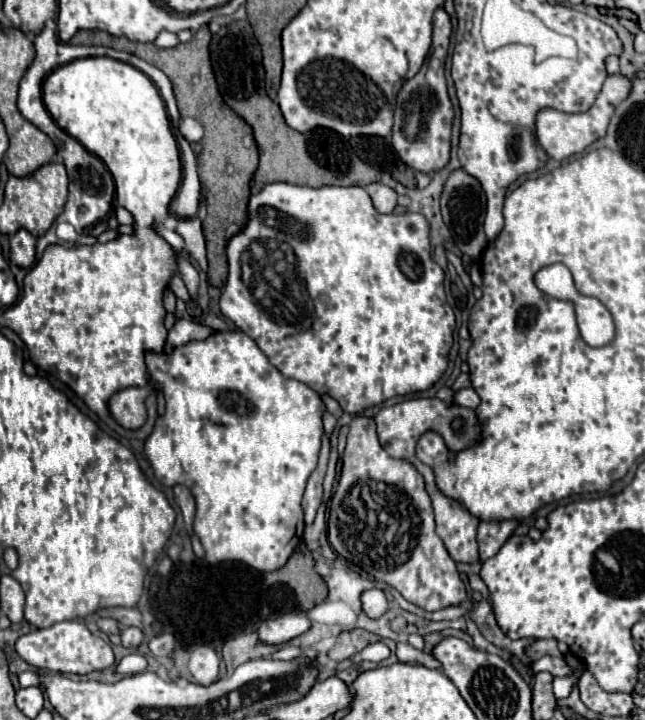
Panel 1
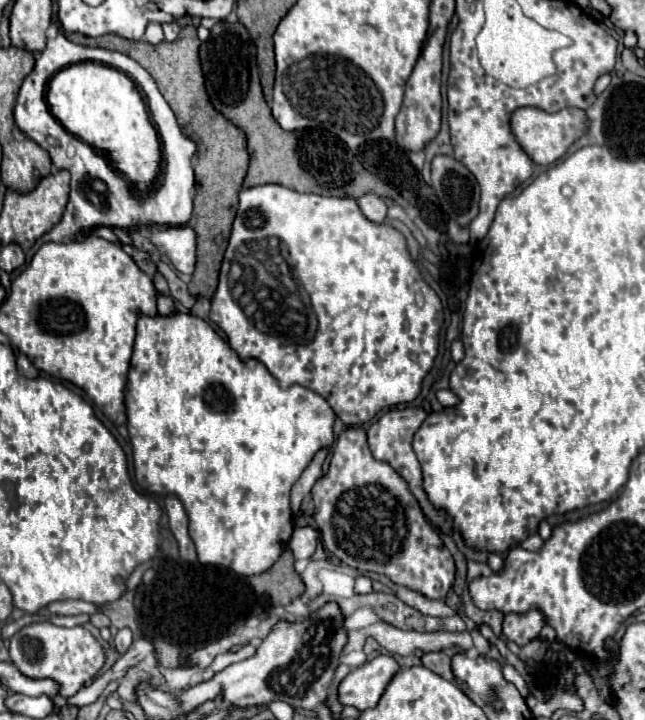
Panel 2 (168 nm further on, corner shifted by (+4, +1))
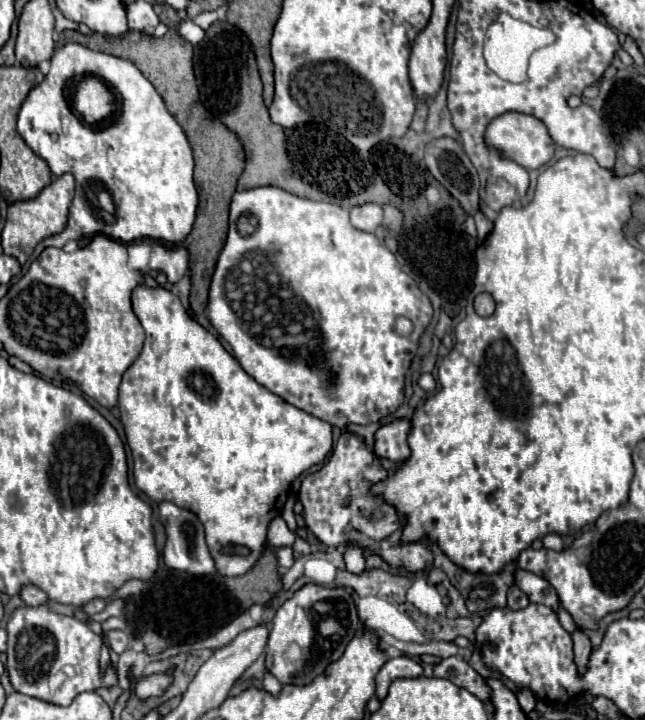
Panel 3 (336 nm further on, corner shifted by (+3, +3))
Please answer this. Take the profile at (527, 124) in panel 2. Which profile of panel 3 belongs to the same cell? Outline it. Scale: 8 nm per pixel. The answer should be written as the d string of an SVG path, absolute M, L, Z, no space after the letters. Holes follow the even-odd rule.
M506 112L506 114L494 118L490 122L484 138L490 146L502 150L504 156L512 158L526 170L542 168L546 162L550 162L554 158L554 152L556 152L556 144L552 140L552 136L548 136L546 124L542 120L538 120L536 116L528 116L528 114L520 114L520 112Z

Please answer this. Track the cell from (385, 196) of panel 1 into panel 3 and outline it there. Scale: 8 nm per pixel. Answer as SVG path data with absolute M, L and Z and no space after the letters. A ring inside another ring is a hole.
M376 202L354 206L350 210L352 226L358 230L364 230L364 232L376 232L376 228L382 224L382 218L384 218L382 206Z

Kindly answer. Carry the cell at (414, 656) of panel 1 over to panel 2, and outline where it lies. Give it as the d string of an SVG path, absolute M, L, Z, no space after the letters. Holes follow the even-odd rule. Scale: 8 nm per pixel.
M429 652L421 658L421 662L431 672L443 676L449 682L455 682L455 676L453 676L453 670L451 670L451 658L445 652Z

